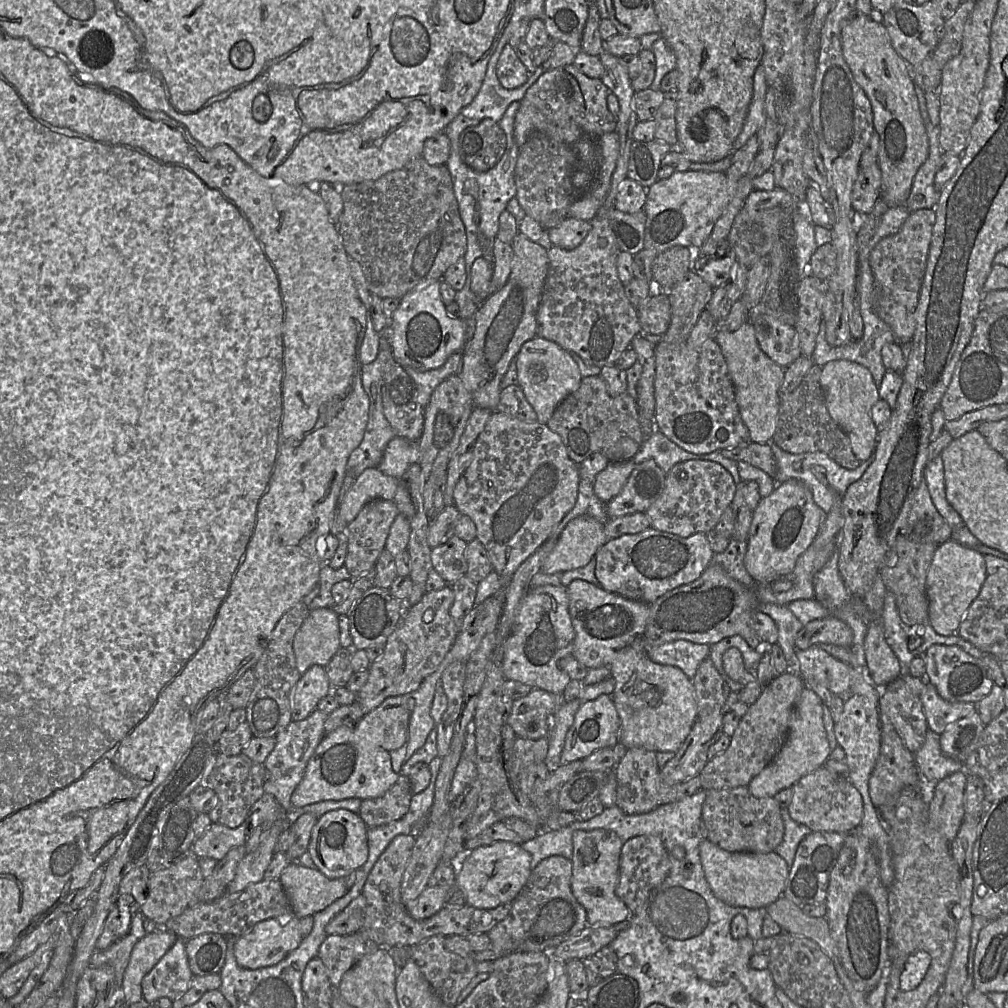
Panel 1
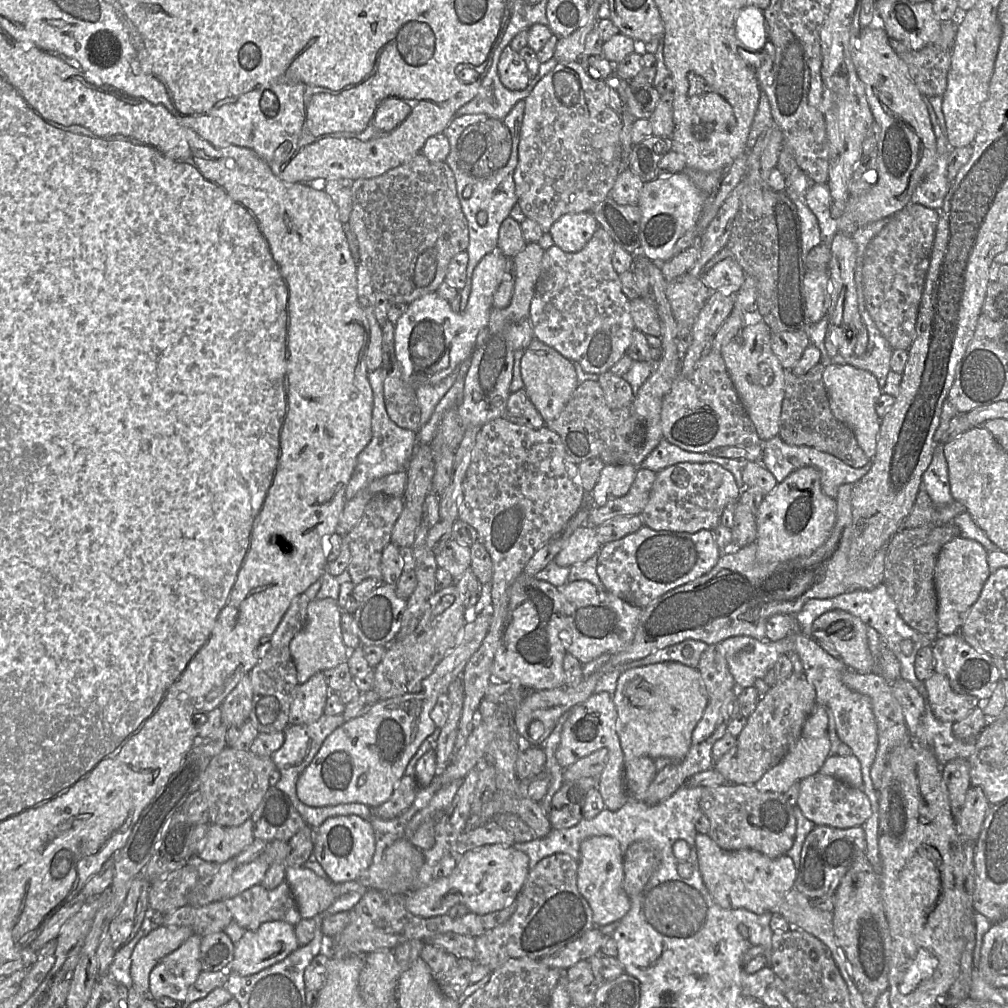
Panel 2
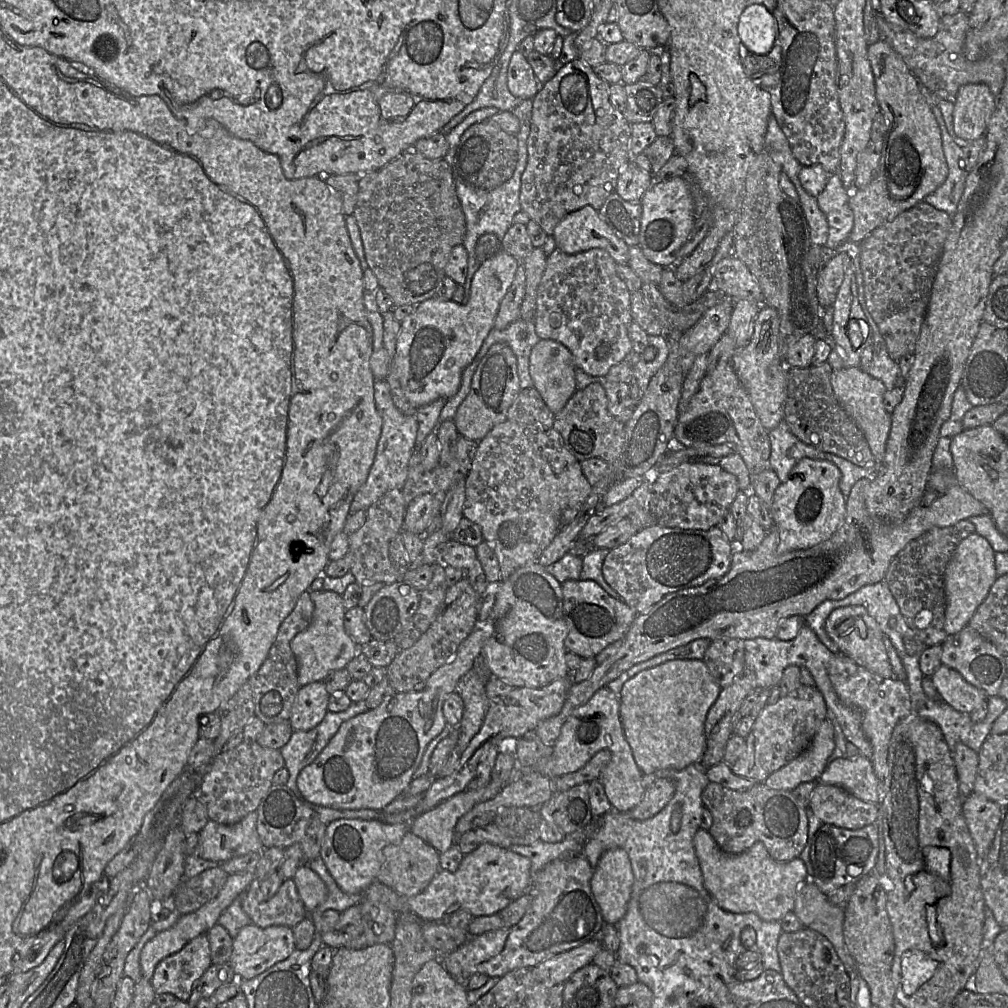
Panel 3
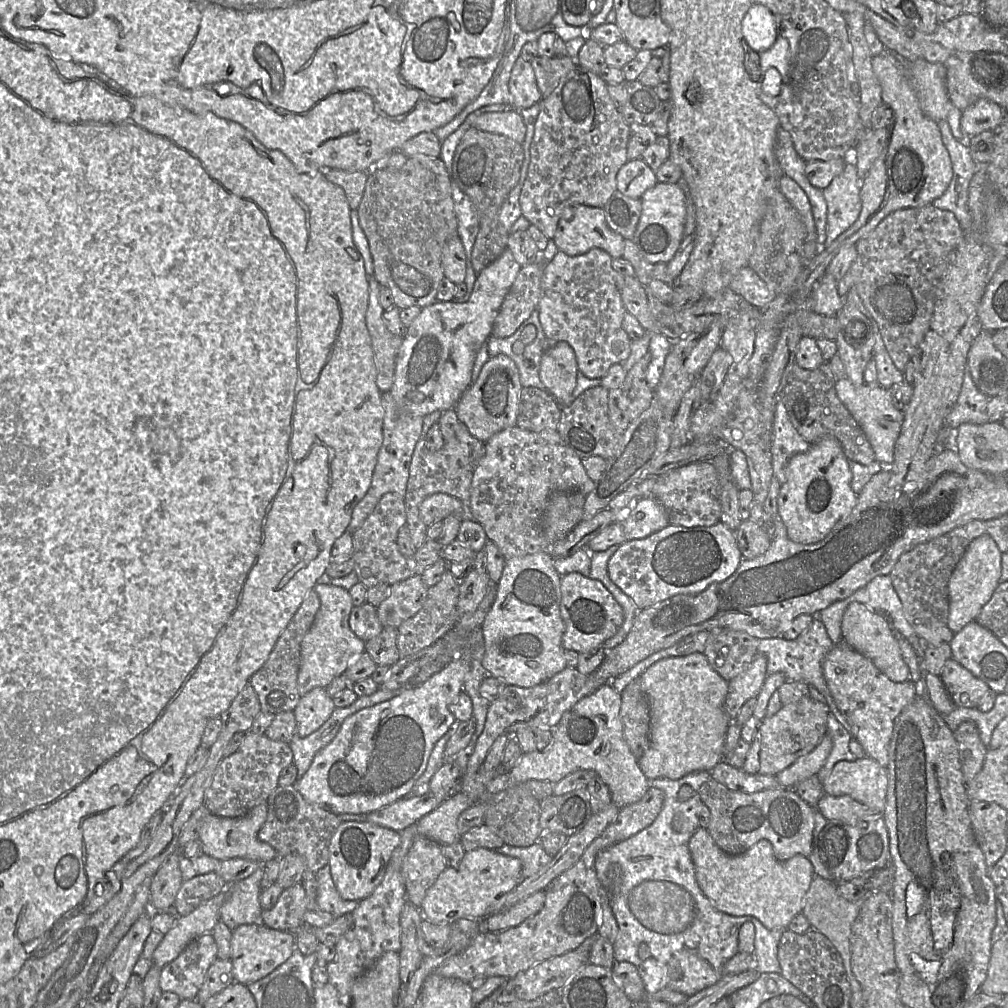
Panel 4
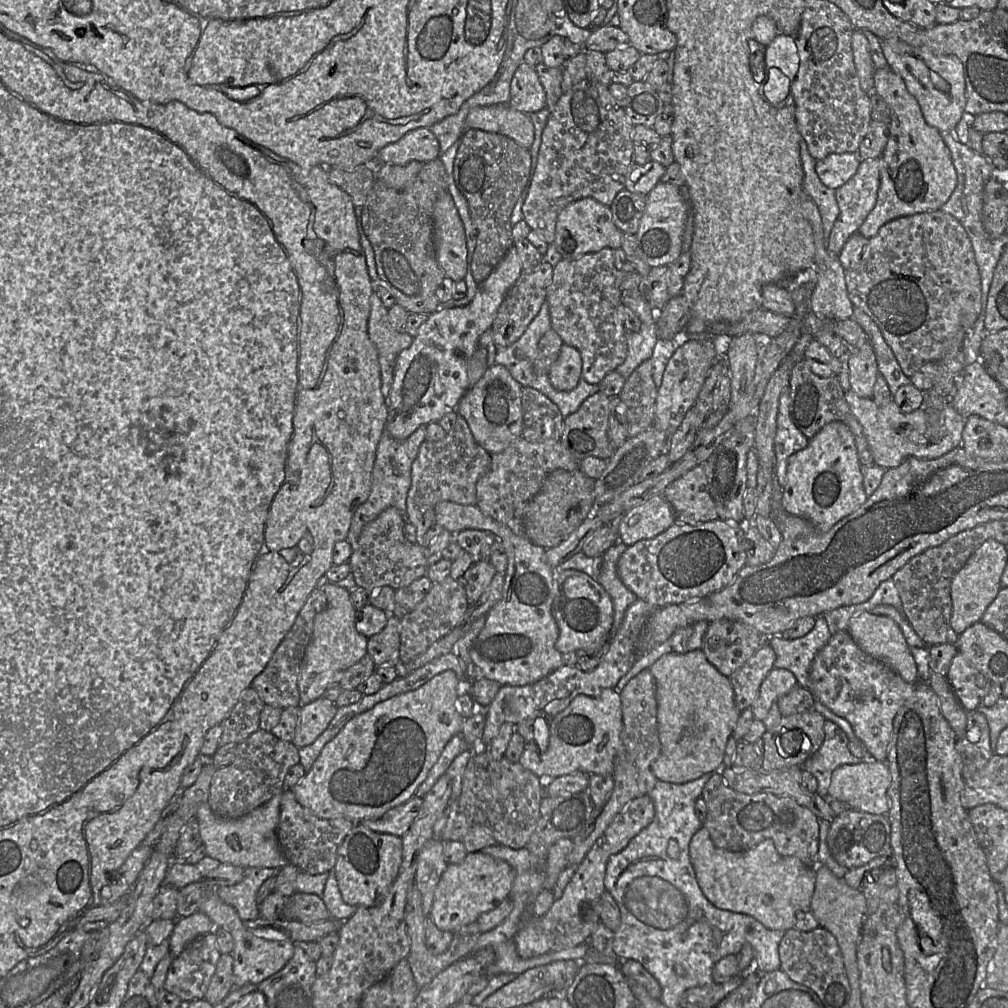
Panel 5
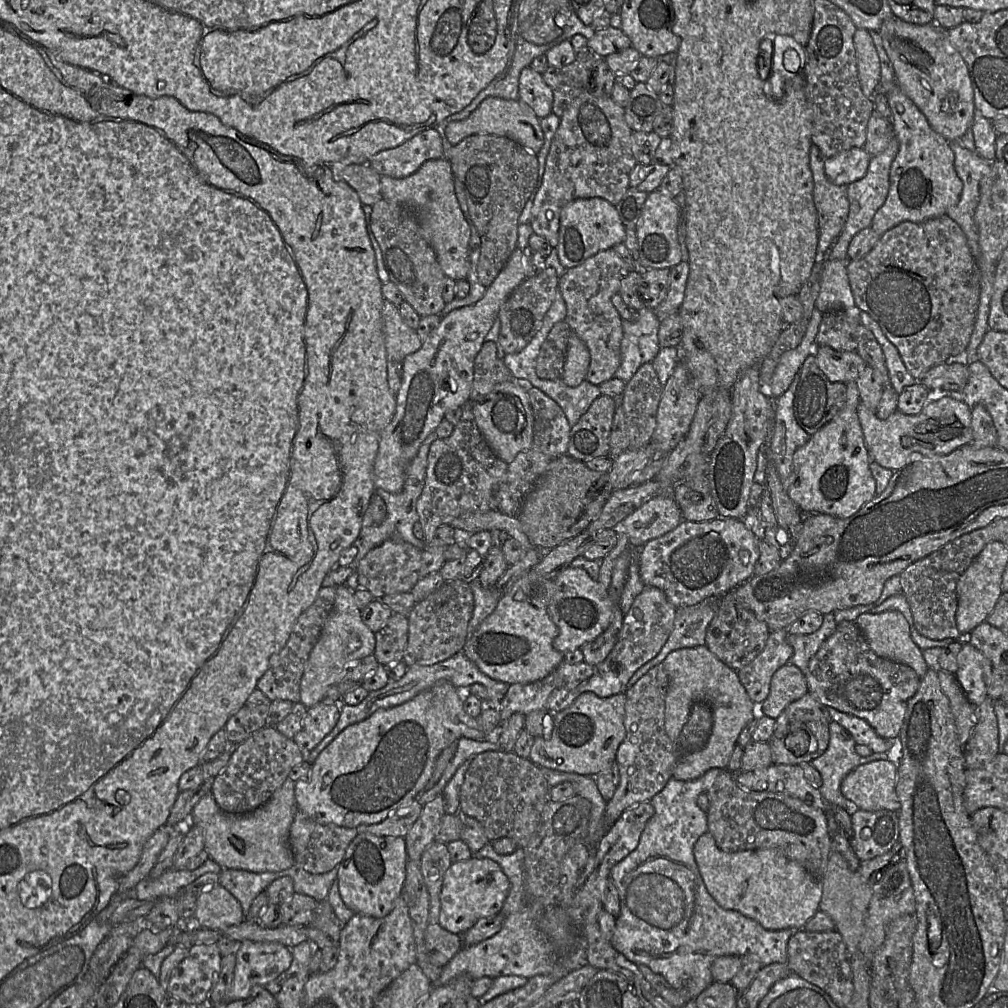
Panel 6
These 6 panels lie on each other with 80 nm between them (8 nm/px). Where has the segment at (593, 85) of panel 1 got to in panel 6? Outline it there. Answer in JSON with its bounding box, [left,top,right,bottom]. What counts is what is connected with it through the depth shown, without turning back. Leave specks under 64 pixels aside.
[530,91,638,248]

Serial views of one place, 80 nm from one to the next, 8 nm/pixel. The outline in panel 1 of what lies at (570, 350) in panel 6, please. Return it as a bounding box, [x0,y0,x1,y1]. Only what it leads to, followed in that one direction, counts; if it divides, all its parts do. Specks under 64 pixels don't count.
[516,336,582,424]

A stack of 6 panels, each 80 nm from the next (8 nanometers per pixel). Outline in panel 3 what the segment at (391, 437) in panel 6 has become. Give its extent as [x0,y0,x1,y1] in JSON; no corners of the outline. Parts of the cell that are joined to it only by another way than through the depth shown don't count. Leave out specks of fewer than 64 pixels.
[394,250,520,410]

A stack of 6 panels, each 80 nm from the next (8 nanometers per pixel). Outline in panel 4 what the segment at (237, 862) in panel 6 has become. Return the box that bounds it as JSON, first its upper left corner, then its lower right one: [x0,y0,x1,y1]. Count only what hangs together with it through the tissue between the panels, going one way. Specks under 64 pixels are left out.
[199,803,278,865]

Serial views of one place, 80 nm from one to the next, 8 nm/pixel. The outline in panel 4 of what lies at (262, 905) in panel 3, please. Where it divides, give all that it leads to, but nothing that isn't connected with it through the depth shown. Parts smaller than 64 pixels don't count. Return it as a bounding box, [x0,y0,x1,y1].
[262,883,308,932]

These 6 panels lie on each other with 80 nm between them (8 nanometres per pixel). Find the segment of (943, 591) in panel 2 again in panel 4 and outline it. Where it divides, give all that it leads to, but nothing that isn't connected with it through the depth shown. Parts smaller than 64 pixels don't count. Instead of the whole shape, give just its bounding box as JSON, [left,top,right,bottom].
[948,533,1002,633]

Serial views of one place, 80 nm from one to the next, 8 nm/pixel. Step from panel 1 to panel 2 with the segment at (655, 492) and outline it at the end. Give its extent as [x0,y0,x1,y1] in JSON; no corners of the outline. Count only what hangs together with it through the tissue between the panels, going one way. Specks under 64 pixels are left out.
[588,467,656,527]

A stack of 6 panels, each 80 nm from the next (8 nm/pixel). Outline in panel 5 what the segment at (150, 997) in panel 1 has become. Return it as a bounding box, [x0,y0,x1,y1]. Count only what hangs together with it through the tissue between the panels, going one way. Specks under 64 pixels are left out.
[165,933,220,1003]

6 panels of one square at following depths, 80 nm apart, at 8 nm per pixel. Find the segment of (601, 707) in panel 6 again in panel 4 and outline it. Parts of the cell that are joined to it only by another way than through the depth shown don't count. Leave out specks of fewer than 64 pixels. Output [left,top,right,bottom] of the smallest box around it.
[487,683,650,808]

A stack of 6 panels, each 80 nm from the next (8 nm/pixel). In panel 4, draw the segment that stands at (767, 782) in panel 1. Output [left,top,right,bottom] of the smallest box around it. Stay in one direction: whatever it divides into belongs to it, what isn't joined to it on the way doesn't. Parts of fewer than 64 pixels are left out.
[775,734,832,788]

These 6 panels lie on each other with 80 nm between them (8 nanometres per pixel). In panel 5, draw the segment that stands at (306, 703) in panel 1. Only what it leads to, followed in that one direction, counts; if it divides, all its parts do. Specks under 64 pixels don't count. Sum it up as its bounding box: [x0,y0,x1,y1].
[292,697,338,748]

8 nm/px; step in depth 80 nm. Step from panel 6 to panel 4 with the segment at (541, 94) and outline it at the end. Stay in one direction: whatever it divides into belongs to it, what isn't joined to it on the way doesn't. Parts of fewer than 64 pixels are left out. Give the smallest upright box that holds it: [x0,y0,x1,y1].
[509,56,542,110]

